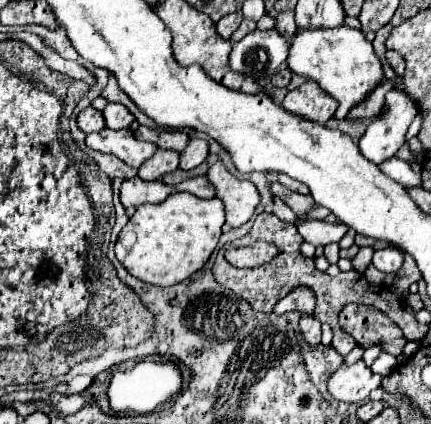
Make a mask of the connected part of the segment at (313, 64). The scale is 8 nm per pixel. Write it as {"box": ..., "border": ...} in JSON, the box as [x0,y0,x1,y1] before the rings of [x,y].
{"box":[287,26,385,120],"border":[[[349,26],[331,28],[331,30],[299,30],[297,36],[295,36],[295,40],[293,40],[293,46],[289,50],[287,66],[291,68],[291,72],[315,80],[327,94],[331,94],[339,102],[339,108],[335,112],[337,120],[345,118],[351,108],[355,108],[361,102],[365,102],[365,98],[375,90],[375,86],[379,86],[385,80],[383,64],[377,60],[371,42],[365,40],[365,36],[359,30],[349,28]]]}

